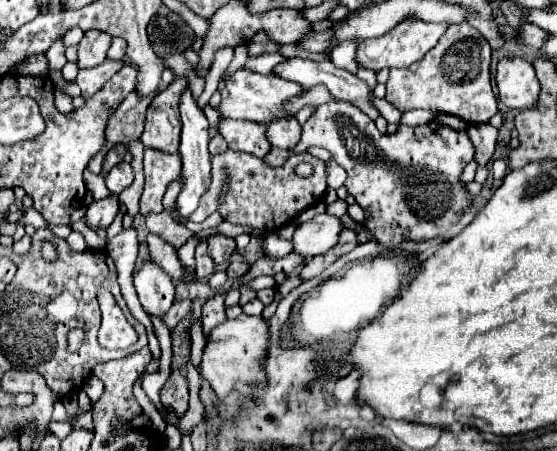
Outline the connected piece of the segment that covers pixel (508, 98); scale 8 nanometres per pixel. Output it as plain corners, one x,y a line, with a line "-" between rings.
504,57
496,67
496,85
500,101
508,109
530,109
538,101
540,83
530,61
520,57

